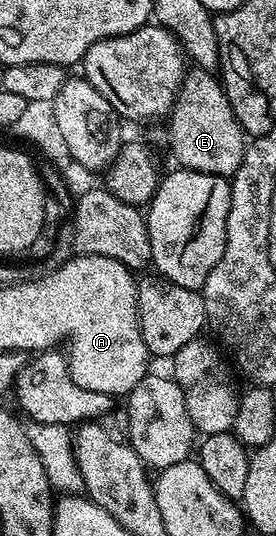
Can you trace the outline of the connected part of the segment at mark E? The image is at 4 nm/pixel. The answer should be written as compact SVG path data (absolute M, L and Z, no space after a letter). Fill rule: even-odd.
M191 69L184 74L169 122L171 151L180 168L224 177L234 175L237 165L241 165L245 132L229 105L222 82L212 72Z

